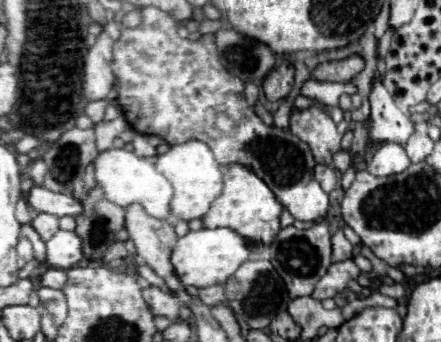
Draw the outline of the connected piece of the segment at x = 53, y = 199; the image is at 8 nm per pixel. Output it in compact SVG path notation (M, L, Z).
M32 186L26 202L34 212L48 212L54 216L78 216L82 212L82 204L72 196L56 194L42 186Z

